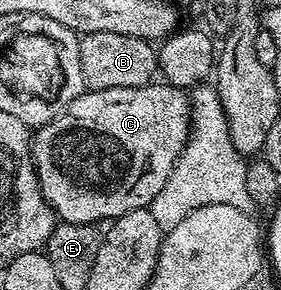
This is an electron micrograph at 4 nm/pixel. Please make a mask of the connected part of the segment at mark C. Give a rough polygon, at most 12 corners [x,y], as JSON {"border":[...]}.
{"border":[[163,81],[85,90],[30,142],[61,223],[151,205],[191,134]]}

